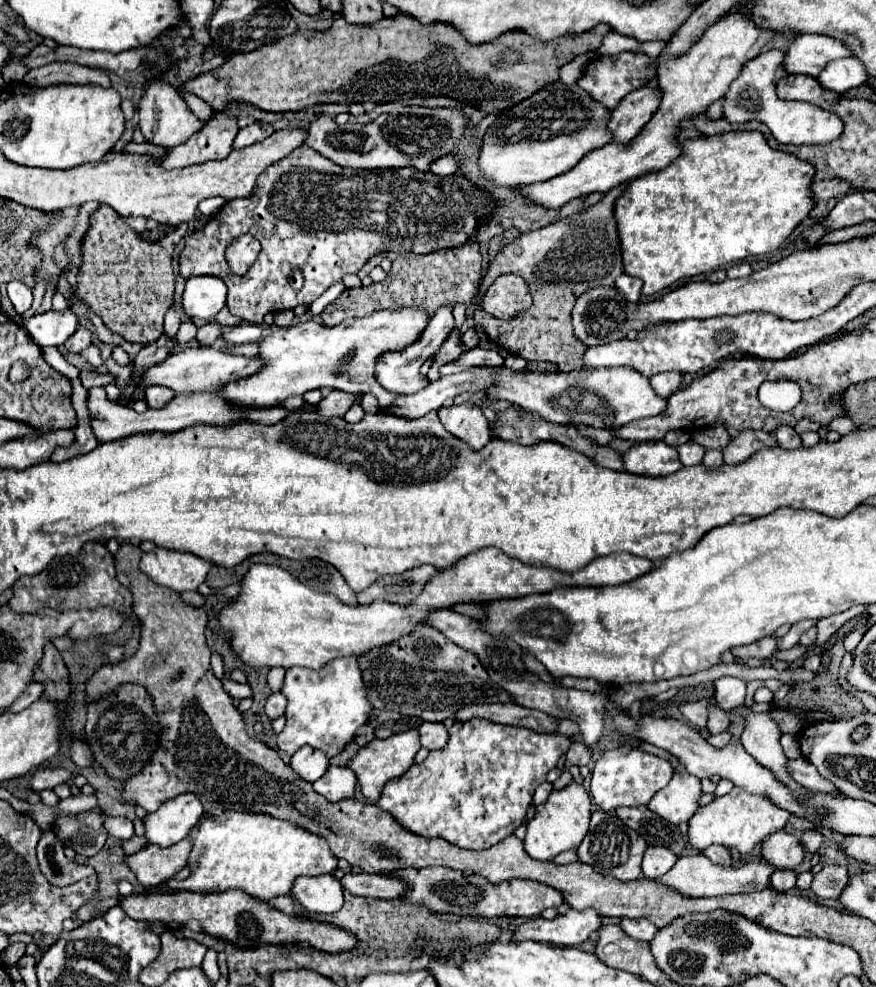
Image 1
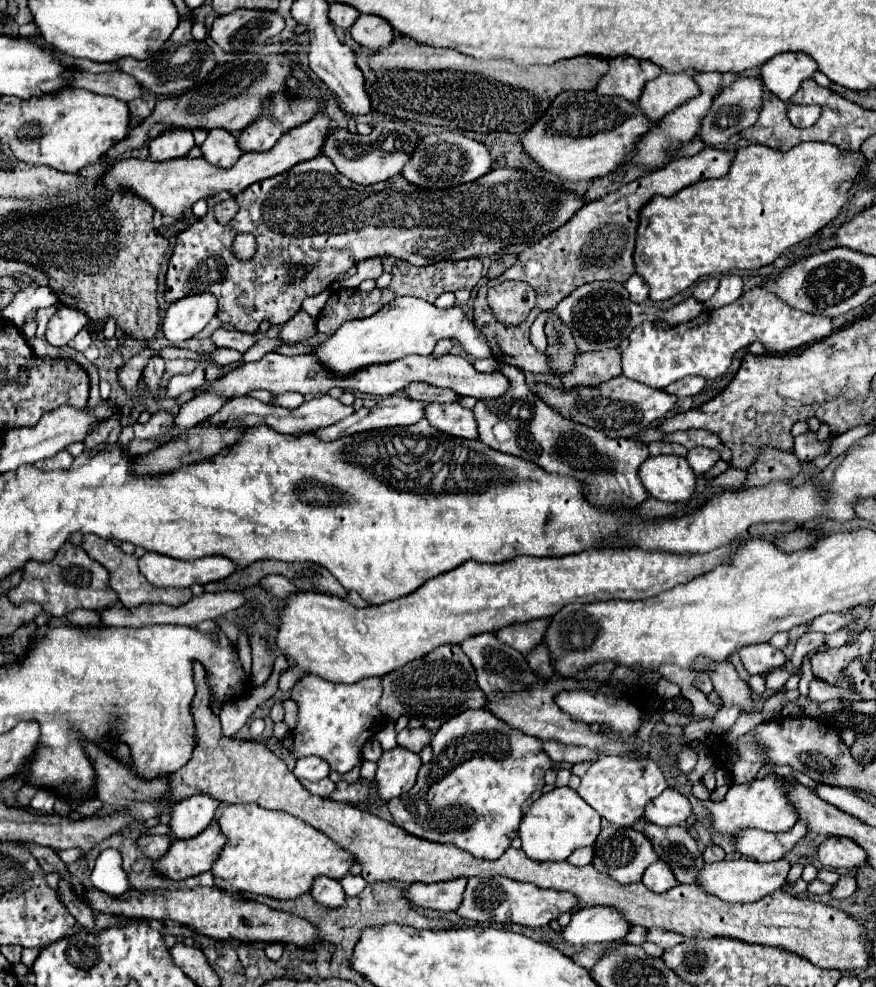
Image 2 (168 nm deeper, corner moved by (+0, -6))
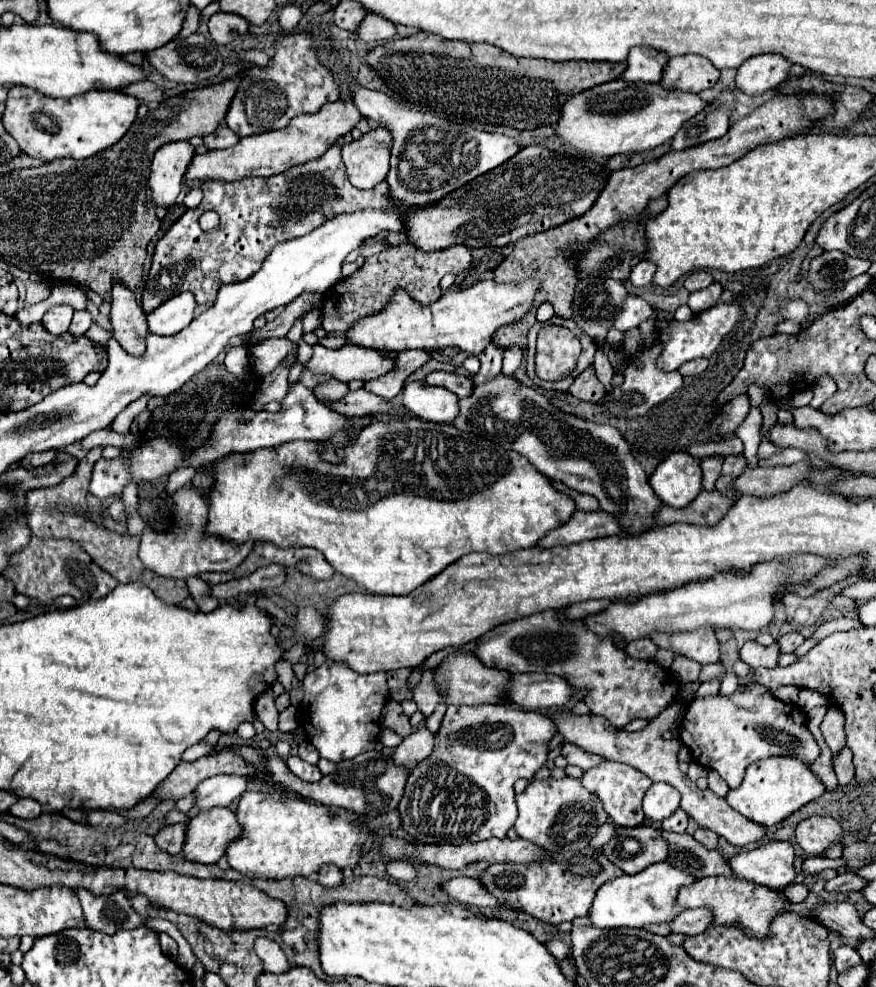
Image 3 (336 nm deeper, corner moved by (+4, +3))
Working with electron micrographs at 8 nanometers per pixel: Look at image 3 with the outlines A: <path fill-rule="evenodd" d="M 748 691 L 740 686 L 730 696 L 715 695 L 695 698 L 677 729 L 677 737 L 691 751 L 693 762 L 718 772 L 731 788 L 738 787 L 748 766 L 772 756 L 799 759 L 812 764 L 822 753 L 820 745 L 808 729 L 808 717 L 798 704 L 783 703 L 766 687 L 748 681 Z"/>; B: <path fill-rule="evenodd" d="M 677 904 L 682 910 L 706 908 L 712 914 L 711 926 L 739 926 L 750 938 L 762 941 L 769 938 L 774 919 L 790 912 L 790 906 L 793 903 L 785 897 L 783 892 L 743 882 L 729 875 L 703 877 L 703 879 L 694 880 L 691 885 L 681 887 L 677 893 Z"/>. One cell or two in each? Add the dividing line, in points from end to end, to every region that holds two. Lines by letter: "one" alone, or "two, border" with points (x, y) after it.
A: one
B: one

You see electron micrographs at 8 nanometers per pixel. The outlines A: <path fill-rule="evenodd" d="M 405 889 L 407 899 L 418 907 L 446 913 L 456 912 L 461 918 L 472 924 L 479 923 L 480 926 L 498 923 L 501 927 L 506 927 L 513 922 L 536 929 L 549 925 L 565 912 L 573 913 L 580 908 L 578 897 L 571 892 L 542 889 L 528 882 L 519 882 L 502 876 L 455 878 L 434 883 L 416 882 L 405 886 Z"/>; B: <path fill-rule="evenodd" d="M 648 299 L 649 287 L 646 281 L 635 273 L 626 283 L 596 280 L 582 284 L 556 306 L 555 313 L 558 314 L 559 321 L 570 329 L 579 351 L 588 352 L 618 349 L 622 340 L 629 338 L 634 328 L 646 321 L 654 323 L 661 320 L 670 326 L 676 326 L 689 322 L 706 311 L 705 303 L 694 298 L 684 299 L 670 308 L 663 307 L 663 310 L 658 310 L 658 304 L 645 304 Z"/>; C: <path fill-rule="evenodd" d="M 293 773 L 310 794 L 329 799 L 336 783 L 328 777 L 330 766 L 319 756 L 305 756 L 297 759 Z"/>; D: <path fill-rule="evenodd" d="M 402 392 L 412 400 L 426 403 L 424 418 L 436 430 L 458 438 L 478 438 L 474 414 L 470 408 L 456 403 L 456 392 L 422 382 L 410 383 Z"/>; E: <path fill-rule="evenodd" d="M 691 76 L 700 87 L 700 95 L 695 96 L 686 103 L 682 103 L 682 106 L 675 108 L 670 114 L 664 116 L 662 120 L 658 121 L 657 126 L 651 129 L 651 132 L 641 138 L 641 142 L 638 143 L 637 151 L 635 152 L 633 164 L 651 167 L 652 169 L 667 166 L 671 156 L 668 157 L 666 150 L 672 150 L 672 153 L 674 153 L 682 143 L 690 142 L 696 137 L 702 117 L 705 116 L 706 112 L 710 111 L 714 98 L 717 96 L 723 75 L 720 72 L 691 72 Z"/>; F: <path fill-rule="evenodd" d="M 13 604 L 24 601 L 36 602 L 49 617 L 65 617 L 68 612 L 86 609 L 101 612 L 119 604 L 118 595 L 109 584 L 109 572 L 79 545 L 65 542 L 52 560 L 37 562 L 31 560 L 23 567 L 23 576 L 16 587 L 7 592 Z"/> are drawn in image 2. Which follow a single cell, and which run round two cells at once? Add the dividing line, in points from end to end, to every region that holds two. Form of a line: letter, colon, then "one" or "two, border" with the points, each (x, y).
A: two, border (467, 879), (461, 902), (456, 911)
B: two, border (623, 283), (622, 285), (630, 298), (636, 303), (643, 303)
C: two, border (327, 777), (322, 777), (315, 781), (304, 778), (299, 779)
D: two, border (455, 402), (430, 401), (426, 403)
E: one
F: one

